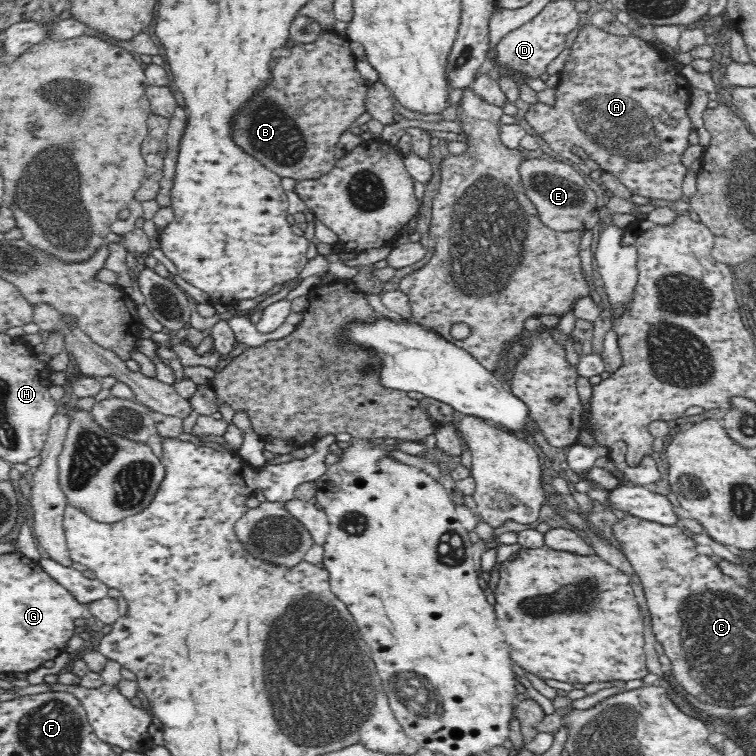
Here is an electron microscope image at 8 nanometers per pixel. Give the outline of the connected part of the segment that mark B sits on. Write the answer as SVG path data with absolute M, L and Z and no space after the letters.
M323 30L315 42L290 44L290 56L274 58L270 82L250 98L250 104L246 104L242 112L236 112L236 118L232 116L230 120L230 137L245 154L250 154L279 177L294 181L317 179L334 169L338 138L365 111L369 88L368 81L356 67L357 58L350 43L344 34Z

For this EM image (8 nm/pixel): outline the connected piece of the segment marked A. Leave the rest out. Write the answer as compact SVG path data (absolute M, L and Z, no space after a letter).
M592 24L583 25L580 29L574 32L576 39L570 46L570 54L564 62L564 68L558 74L559 83L555 89L556 99L554 106L538 103L530 105L526 108L524 119L529 124L542 140L554 150L562 160L568 159L572 164L581 164L587 157L598 163L600 169L604 173L616 175L622 184L630 190L632 194L638 196L646 196L646 198L656 198L656 200L673 200L676 201L682 196L682 178L687 172L687 168L680 162L680 156L686 148L688 148L688 134L693 126L690 124L690 119L687 117L687 106L690 103L690 88L686 77L678 71L672 64L663 57L663 54L657 52L656 48L650 43L645 42L641 38L632 36L616 36L616 34L608 34L596 28Z

